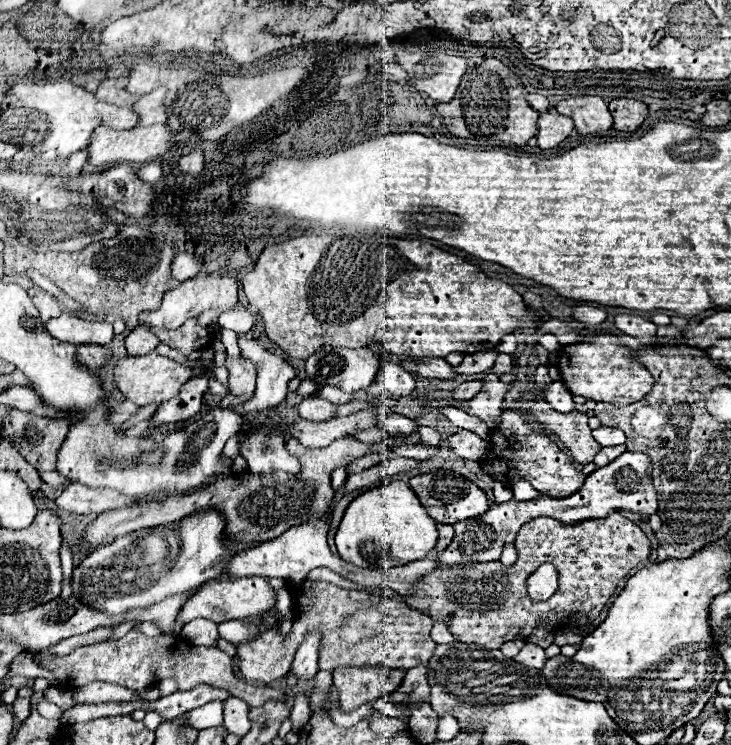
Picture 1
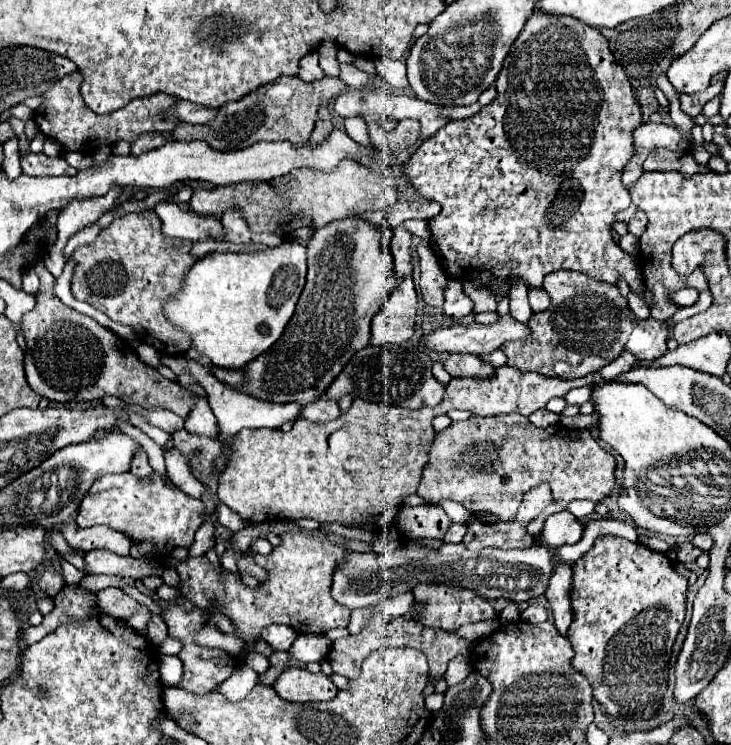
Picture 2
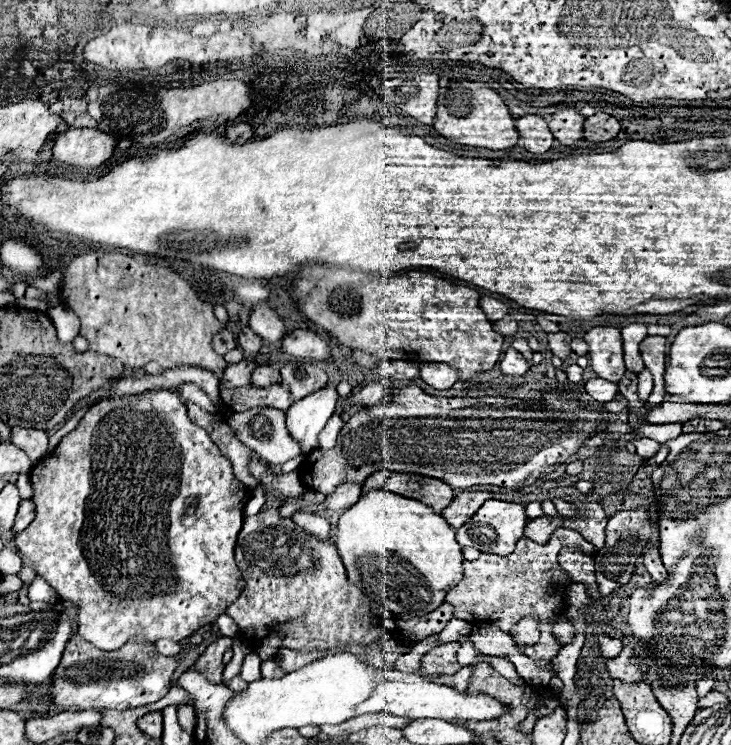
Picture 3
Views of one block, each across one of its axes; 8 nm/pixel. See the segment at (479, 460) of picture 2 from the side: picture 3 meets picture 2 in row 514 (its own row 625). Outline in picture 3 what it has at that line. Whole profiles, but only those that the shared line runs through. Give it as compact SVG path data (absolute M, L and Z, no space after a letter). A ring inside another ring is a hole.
M558 528L546 544L536 544L528 538L518 540L516 550L510 556L494 556L494 554L480 554L478 560L468 562L464 560L464 578L452 588L446 596L446 602L454 606L454 616L470 622L472 626L478 624L494 624L504 632L510 632L516 622L524 616L538 616L540 622L540 640L538 644L524 648L518 646L520 652L532 660L552 660L562 646L558 646L556 638L550 632L550 620L558 616L564 608L564 588L570 584L568 576L558 568L558 552L564 546L576 546L584 552L596 552L596 548L586 542L576 530Z

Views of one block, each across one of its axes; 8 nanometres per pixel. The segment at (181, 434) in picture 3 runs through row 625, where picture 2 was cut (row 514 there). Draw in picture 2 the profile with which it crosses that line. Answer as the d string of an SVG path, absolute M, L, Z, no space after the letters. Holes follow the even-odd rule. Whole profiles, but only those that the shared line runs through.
M132 472L112 474L100 478L90 492L80 502L80 512L76 516L78 526L110 526L134 542L150 542L154 554L150 562L166 564L176 546L190 548L194 542L194 532L202 526L206 518L206 506L202 500L182 492L170 478L154 472L148 478L138 478Z

